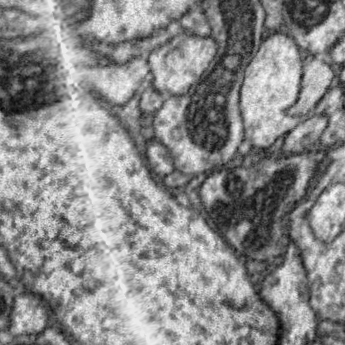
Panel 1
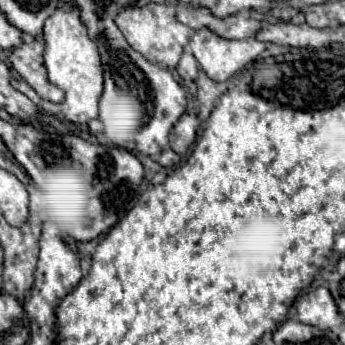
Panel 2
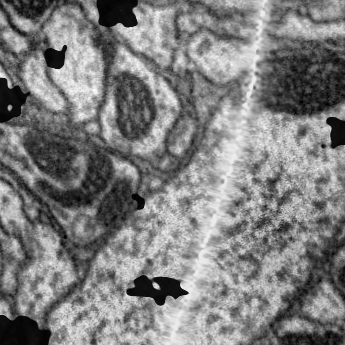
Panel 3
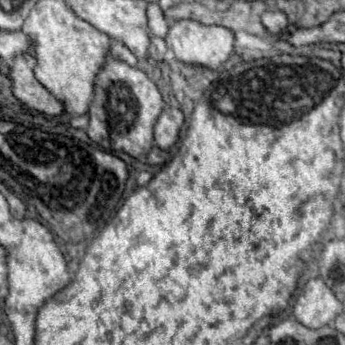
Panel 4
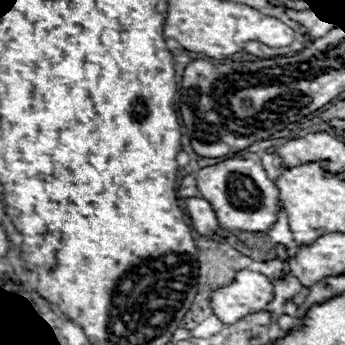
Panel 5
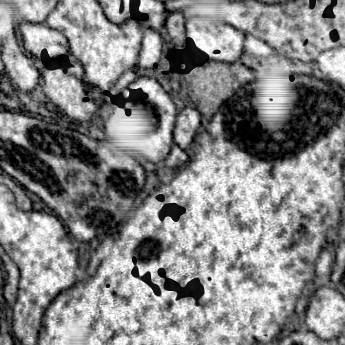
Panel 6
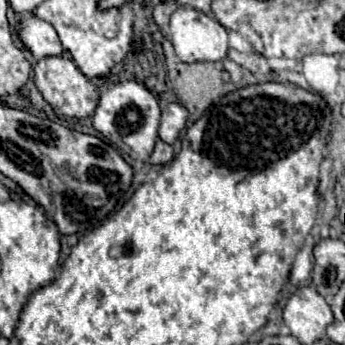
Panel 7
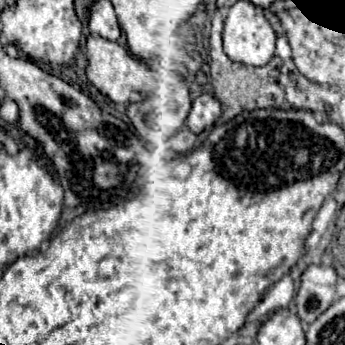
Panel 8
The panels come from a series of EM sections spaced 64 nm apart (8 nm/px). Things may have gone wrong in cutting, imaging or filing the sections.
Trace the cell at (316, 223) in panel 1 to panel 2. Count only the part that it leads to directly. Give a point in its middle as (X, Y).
(11, 196)

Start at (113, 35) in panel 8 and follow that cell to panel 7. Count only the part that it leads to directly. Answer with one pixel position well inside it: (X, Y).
(41, 38)

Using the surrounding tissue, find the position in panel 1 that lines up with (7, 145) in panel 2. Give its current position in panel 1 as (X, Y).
(335, 160)

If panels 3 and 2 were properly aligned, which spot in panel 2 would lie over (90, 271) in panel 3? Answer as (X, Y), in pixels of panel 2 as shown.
(92, 264)

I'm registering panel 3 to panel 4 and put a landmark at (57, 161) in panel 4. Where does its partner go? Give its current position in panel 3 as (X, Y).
(70, 161)

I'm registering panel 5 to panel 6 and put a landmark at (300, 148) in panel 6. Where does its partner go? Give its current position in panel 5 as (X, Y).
(111, 287)

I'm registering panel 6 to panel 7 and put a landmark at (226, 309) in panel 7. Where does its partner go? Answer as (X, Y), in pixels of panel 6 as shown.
(247, 309)

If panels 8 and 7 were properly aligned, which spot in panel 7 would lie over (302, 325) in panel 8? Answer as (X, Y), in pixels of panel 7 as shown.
(325, 296)

